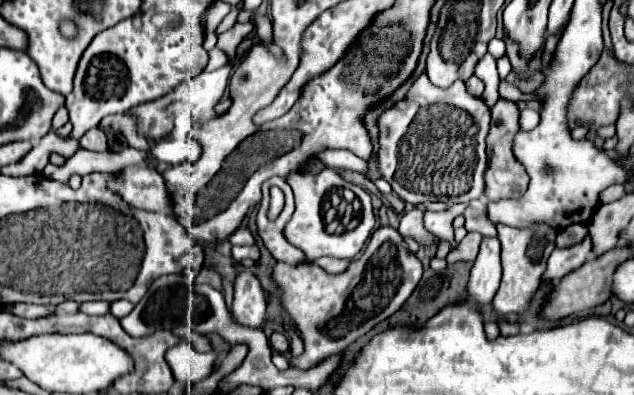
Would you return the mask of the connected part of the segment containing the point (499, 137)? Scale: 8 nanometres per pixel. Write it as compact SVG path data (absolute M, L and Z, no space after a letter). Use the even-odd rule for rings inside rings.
M498 99L498 103L492 107L492 129L486 137L486 155L488 155L488 169L486 169L486 197L490 201L498 201L504 197L518 197L526 191L528 187L528 175L524 167L514 159L512 155L512 139L516 135L518 127L518 107L516 103Z

